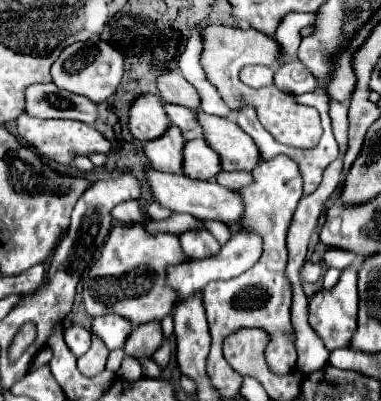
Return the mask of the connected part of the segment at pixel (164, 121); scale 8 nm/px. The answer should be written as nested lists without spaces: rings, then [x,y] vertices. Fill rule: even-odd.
[[[140,95],[132,101],[128,111],[128,129],[136,139],[156,139],[164,133],[168,123],[170,121],[164,115],[162,99],[158,95]]]

